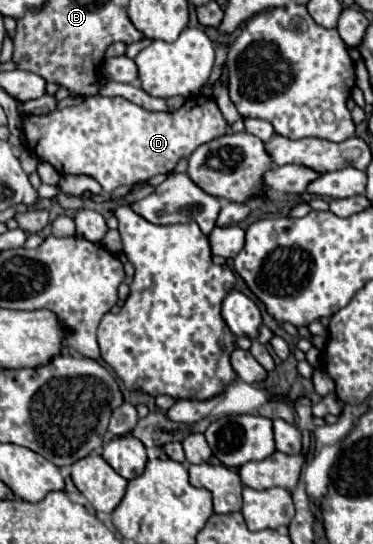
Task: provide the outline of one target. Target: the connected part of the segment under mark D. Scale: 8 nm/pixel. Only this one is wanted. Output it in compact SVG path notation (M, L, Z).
M198 95L188 99L174 113L154 113L140 105L130 103L124 97L88 97L82 105L64 107L48 115L26 115L22 103L18 101L18 113L22 117L26 147L40 159L50 163L60 175L88 175L96 179L106 193L120 185L132 185L148 181L160 173L168 173L176 167L180 157L188 157L196 147L224 135L228 125L214 99Z

